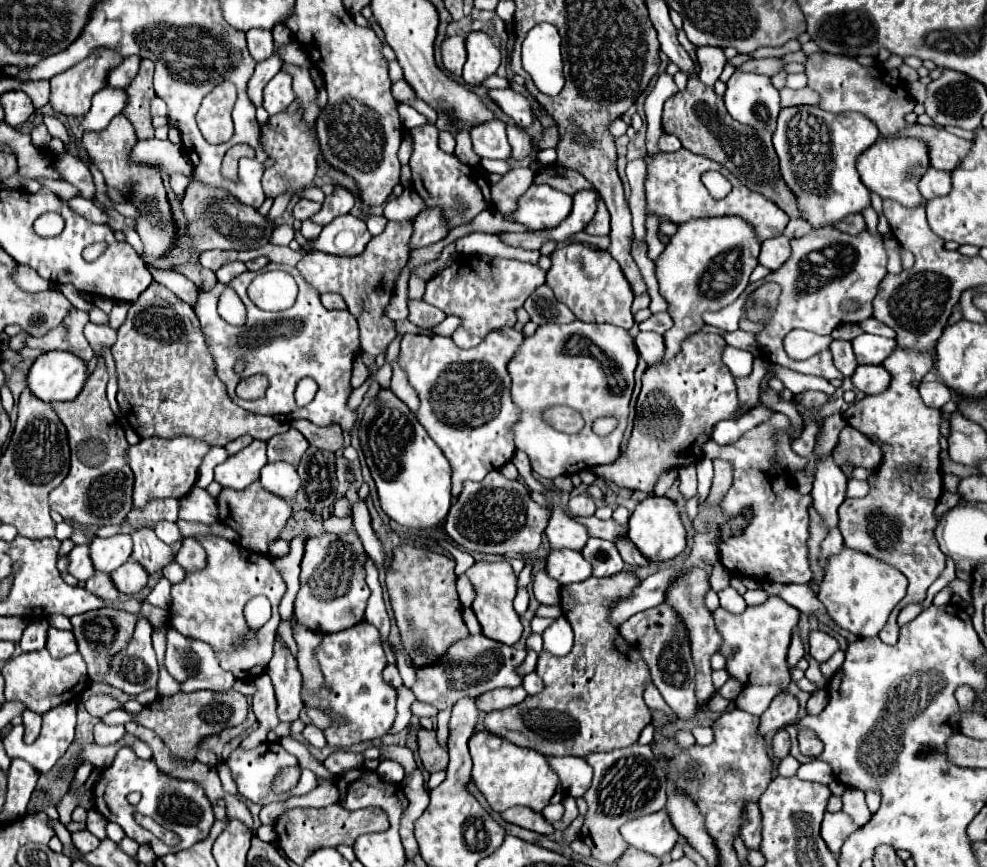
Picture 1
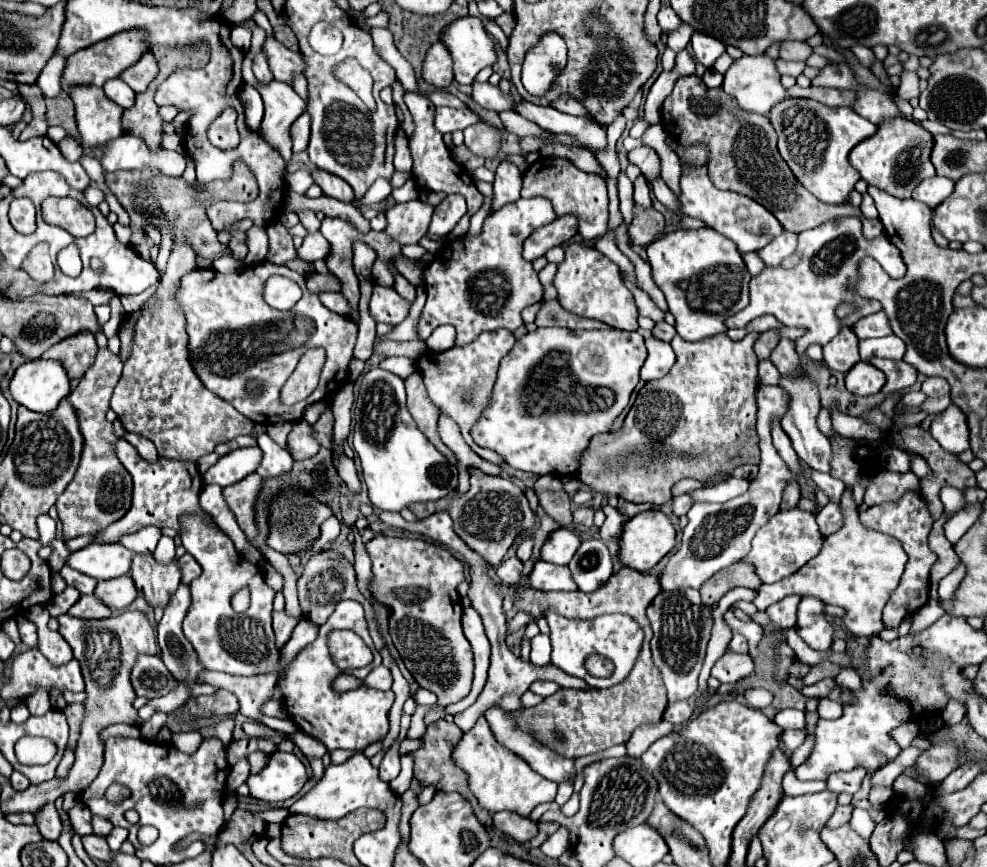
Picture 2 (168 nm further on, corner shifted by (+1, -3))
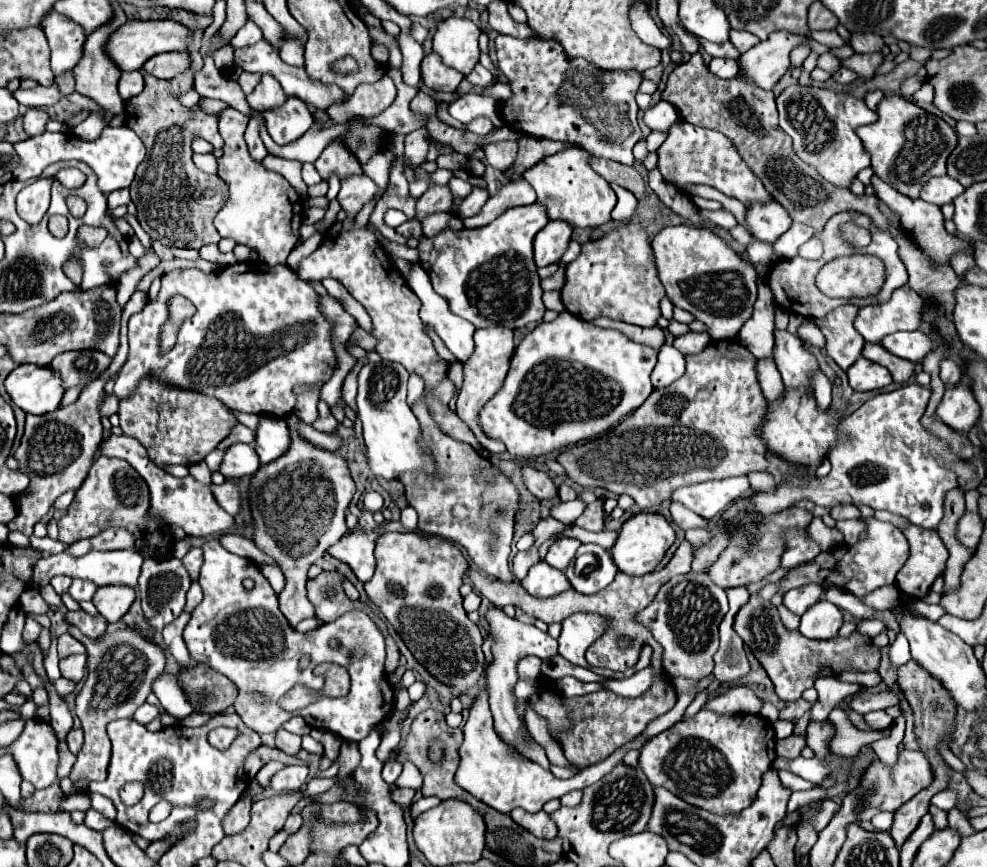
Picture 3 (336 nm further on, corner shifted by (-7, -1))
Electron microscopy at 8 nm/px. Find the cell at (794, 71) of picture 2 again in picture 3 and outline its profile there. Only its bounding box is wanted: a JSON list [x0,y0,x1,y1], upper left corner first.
[817,54,839,72]

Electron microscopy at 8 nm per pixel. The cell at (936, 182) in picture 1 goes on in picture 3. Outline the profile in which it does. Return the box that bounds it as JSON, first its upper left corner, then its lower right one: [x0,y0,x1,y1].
[921,176,963,206]

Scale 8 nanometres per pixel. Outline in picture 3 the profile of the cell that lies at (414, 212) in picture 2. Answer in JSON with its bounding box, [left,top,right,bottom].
[417,186,453,220]

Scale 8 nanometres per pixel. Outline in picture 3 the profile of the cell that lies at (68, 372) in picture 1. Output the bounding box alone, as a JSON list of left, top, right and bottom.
[5,364,65,414]

